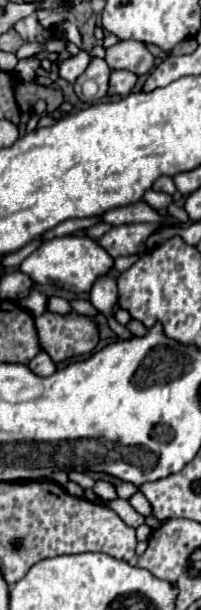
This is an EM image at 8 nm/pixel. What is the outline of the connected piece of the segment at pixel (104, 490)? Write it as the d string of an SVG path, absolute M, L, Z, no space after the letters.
M96 481L96 485L92 487L92 491L100 497L100 499L106 499L106 501L114 501L114 499L118 499L118 493L116 493L116 487L110 483L110 481Z

